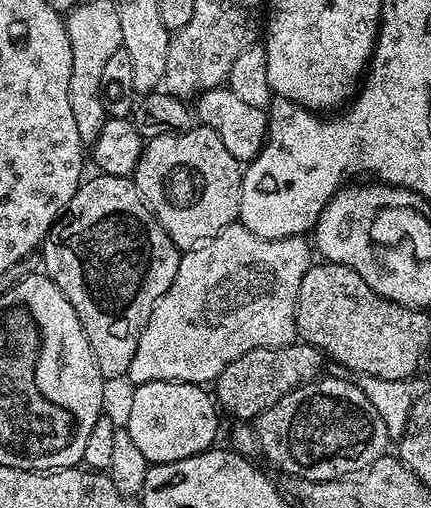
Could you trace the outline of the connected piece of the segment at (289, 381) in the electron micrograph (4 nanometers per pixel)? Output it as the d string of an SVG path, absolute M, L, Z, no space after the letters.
M304 343L247 351L247 355L239 355L239 359L223 367L223 371L218 375L215 382L216 404L224 412L226 409L231 416L237 417L233 419L255 419L263 411L267 411L267 407L279 403L283 395L295 391L295 387L322 376L321 361L323 362L321 350Z

